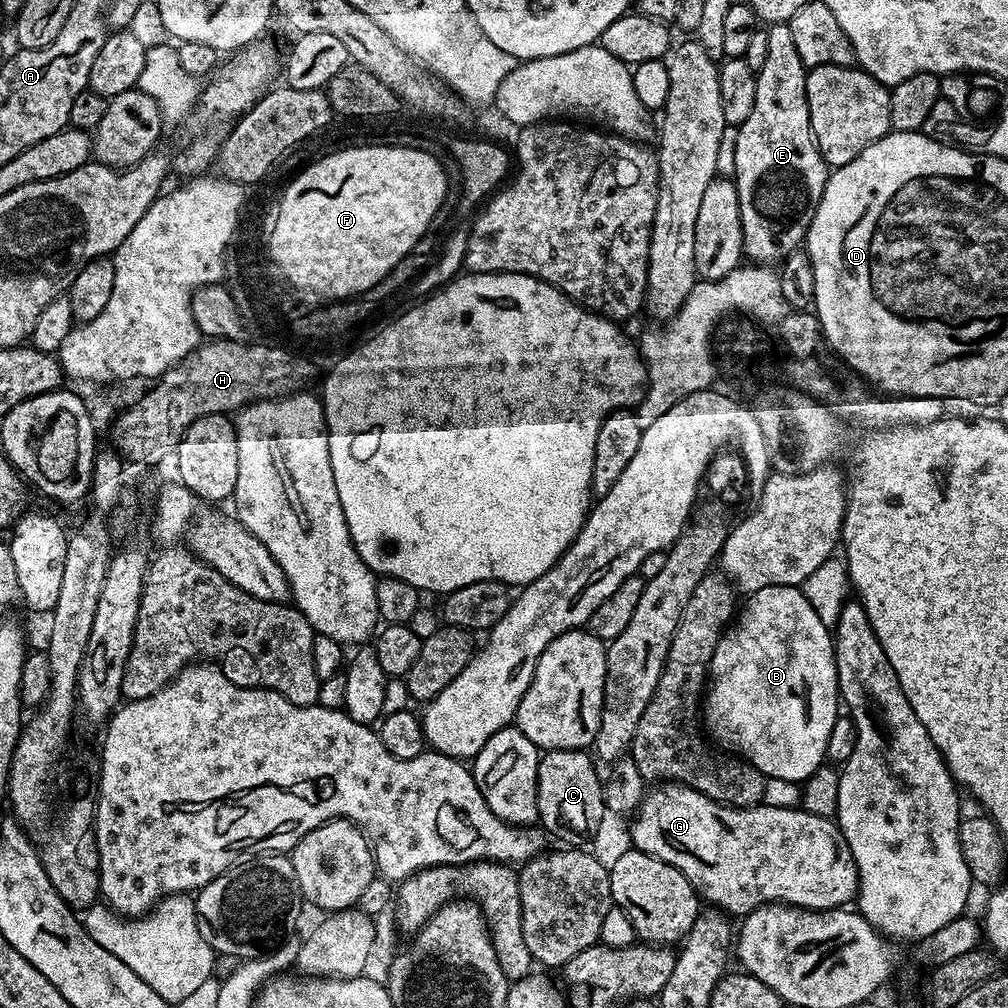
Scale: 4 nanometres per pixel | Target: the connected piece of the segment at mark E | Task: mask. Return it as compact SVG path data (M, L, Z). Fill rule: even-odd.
M787 23L773 24L767 29L767 33L766 63L756 74L754 110L750 110L750 118L746 118L746 122L737 127L737 144L734 146L734 183L738 190L744 256L761 266L772 266L783 261L784 257L797 251L805 243L808 224L816 212L830 175L830 166L821 158L816 139L812 137L806 102L808 72L802 58L798 58L794 34L790 34Z

